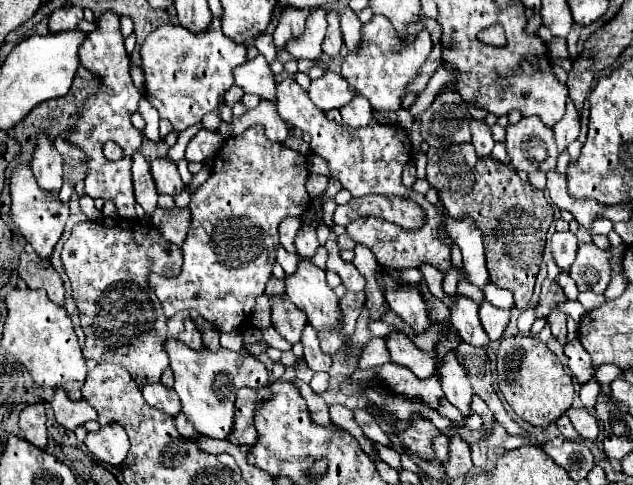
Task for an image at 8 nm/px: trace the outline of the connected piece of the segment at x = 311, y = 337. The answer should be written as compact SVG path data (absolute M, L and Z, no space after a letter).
M310 324L304 328L302 346L304 346L304 362L308 364L310 370L314 370L314 372L328 372L328 370L330 370L330 366L332 366L332 356L330 356L330 354L324 354L324 352L320 350L316 332L314 332L314 328L312 328Z

